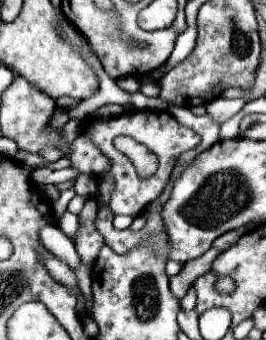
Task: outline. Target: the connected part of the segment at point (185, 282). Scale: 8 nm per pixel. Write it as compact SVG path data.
M209 248L203 256L187 262L187 264L183 266L183 270L169 280L169 288L171 288L171 292L173 292L173 296L175 296L177 300L181 300L181 298L187 294L189 286L197 280L197 276L201 276L203 272L207 272L207 270L211 268L211 264L213 264L213 260L219 256L219 252L221 252L221 250L217 250L217 248Z

